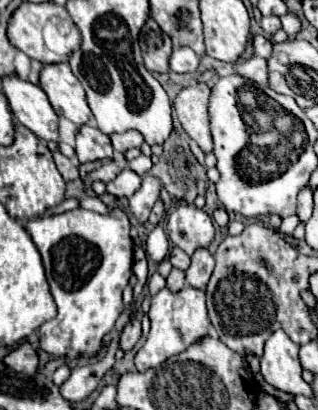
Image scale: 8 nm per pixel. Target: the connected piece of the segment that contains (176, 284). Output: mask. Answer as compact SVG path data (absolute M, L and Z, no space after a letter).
M172 268L172 272L168 274L168 278L166 278L168 282L166 282L166 286L172 290L172 292L178 292L178 290L182 290L184 288L184 284L186 284L186 280L184 280L184 272L182 270L176 270L176 268Z

